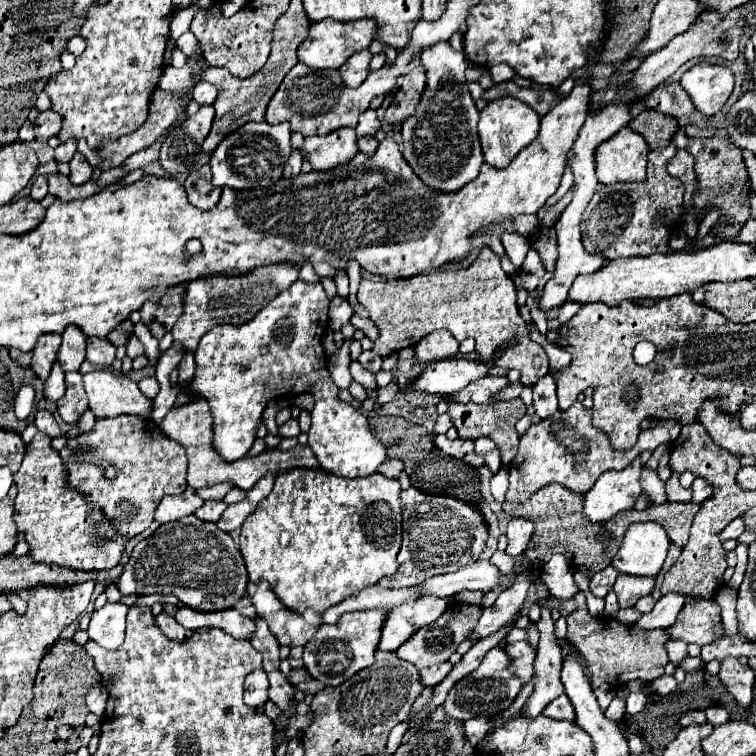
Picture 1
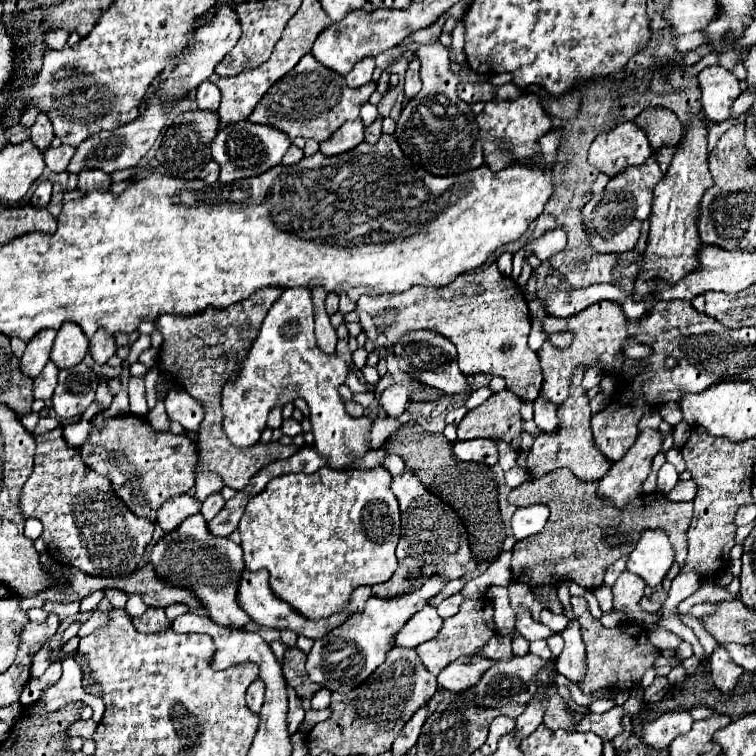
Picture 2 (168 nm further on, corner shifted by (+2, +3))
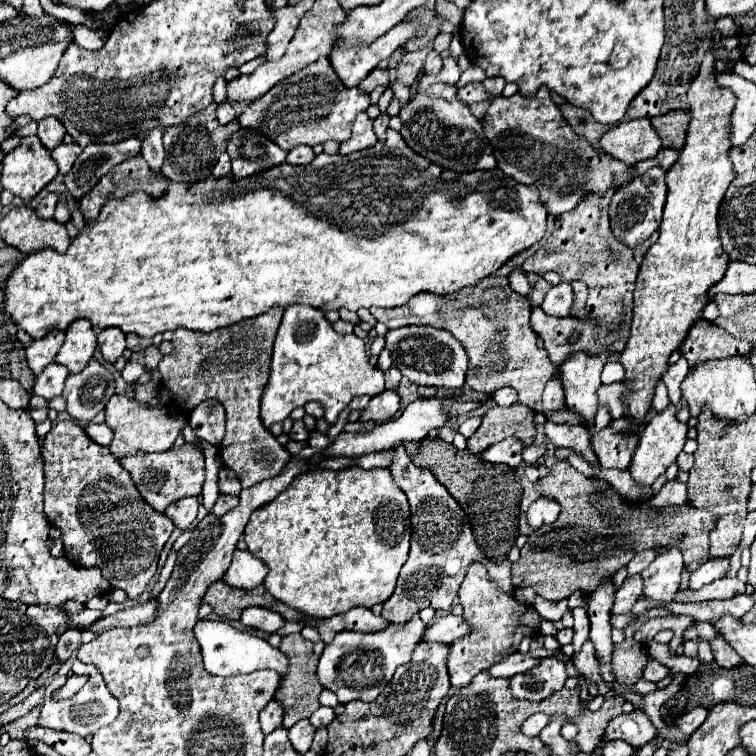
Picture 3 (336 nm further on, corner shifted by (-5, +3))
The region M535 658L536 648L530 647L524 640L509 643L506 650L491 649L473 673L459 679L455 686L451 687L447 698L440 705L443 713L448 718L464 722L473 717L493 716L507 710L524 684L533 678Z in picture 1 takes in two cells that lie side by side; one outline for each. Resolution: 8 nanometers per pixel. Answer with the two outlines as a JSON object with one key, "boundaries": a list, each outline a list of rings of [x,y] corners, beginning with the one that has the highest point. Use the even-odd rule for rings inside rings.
{"boundaries":[[[[521,640],[516,643],[509,643],[506,653],[510,659],[508,668],[511,673],[518,677],[523,684],[526,684],[533,678],[536,648],[530,647],[529,643]]],[[[493,648],[485,654],[485,658],[473,673],[459,679],[455,686],[451,687],[447,698],[440,705],[445,716],[464,722],[473,717],[493,716],[507,710],[524,687],[522,681],[511,673],[509,662],[508,653],[502,648]]]]}

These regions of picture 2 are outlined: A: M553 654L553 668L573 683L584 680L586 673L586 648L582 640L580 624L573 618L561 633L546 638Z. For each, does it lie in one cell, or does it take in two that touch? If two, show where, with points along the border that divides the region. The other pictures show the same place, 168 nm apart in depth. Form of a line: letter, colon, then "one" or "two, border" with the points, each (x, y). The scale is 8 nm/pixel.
A: two, border (560, 633), (564, 646), (555, 660)

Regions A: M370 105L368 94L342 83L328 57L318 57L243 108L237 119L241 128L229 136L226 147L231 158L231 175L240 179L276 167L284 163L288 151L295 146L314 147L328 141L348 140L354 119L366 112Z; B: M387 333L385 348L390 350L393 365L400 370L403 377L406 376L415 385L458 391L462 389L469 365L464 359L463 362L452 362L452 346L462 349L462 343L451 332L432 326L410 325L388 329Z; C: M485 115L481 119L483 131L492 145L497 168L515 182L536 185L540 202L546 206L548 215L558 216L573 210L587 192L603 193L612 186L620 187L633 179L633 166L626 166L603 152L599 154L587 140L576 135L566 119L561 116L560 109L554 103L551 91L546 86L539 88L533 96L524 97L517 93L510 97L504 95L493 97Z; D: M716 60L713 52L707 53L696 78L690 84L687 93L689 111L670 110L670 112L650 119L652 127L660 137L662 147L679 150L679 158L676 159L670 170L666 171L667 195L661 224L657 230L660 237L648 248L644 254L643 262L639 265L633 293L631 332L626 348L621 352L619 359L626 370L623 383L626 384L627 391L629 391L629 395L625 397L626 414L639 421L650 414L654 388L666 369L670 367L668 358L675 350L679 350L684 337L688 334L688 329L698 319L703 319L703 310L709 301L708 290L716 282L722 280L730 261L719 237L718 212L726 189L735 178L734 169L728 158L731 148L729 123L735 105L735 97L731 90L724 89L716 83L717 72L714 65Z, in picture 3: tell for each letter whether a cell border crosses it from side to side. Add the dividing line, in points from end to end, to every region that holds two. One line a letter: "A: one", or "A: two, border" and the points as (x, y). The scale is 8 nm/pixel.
A: two, border (241, 127), (255, 128), (287, 151)
B: one
C: one
D: two, border (689, 111), (690, 119), (685, 133), (685, 141), (679, 151)

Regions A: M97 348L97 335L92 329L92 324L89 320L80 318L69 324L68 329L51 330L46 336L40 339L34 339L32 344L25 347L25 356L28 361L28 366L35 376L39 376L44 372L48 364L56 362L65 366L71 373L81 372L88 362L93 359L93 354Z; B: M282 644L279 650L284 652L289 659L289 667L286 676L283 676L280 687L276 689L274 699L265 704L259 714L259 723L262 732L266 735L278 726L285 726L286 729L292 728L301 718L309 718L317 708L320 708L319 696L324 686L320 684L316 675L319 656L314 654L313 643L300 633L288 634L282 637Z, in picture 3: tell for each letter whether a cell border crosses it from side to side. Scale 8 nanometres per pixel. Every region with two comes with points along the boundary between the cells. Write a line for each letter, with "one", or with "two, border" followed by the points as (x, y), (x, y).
A: two, border (65, 331), (63, 341), (55, 354), (55, 360)
B: two, border (274, 699), (282, 705), (283, 724)

